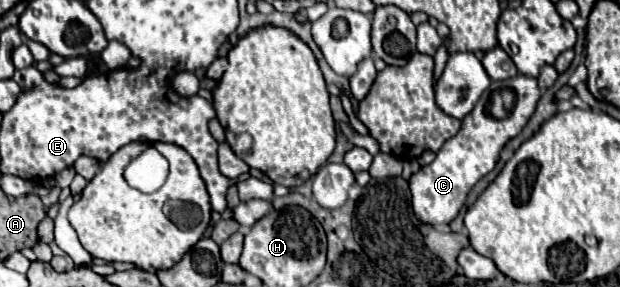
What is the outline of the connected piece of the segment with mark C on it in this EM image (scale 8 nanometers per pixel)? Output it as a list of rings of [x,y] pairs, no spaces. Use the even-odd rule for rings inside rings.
[[[520,73],[506,81],[492,81],[492,85],[480,97],[472,113],[462,119],[462,129],[458,131],[458,135],[448,139],[446,145],[442,145],[442,149],[436,153],[436,159],[430,165],[422,167],[410,179],[412,207],[416,217],[422,223],[448,225],[456,217],[456,213],[460,211],[460,207],[468,197],[468,191],[476,185],[478,179],[482,179],[486,173],[494,169],[504,143],[522,131],[522,127],[534,113],[538,99],[540,99],[540,89],[534,77],[526,77]],[[500,89],[514,93],[514,107],[502,119],[496,119],[494,115],[490,115],[490,99],[492,99],[492,93]]]

